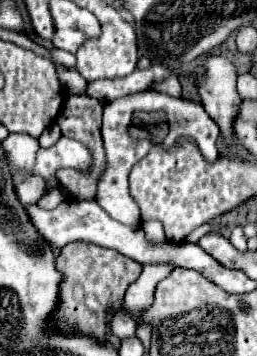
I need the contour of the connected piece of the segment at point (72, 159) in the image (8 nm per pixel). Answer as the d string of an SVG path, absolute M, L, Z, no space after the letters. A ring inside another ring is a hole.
M61 136L59 142L47 150L37 152L37 162L33 168L33 174L39 174L47 180L47 184L57 184L55 170L59 168L75 168L79 172L89 172L93 162L91 150L83 146L77 140L71 140L67 136Z

